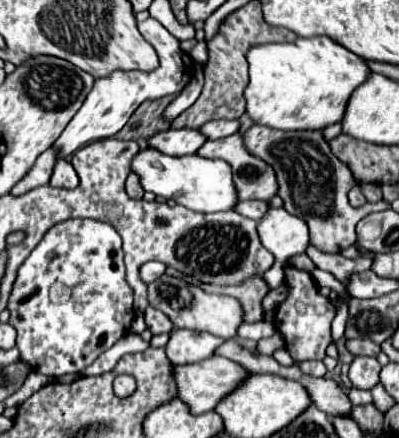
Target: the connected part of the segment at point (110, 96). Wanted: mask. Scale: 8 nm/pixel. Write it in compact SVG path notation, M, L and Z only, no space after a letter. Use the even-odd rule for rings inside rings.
M147 18L145 22L139 22L139 32L157 50L157 54L161 58L161 66L153 72L139 72L139 70L115 72L109 78L95 80L95 86L89 92L81 110L73 116L73 120L67 124L67 128L61 132L61 136L53 142L53 148L57 150L57 154L55 154L57 160L69 158L75 150L85 146L87 142L115 136L129 122L133 112L145 100L157 100L157 98L163 98L169 94L179 94L185 88L185 84L191 80L191 72L193 72L191 56L183 54L179 40L175 36L171 36L163 28L161 22L157 22L155 18Z

